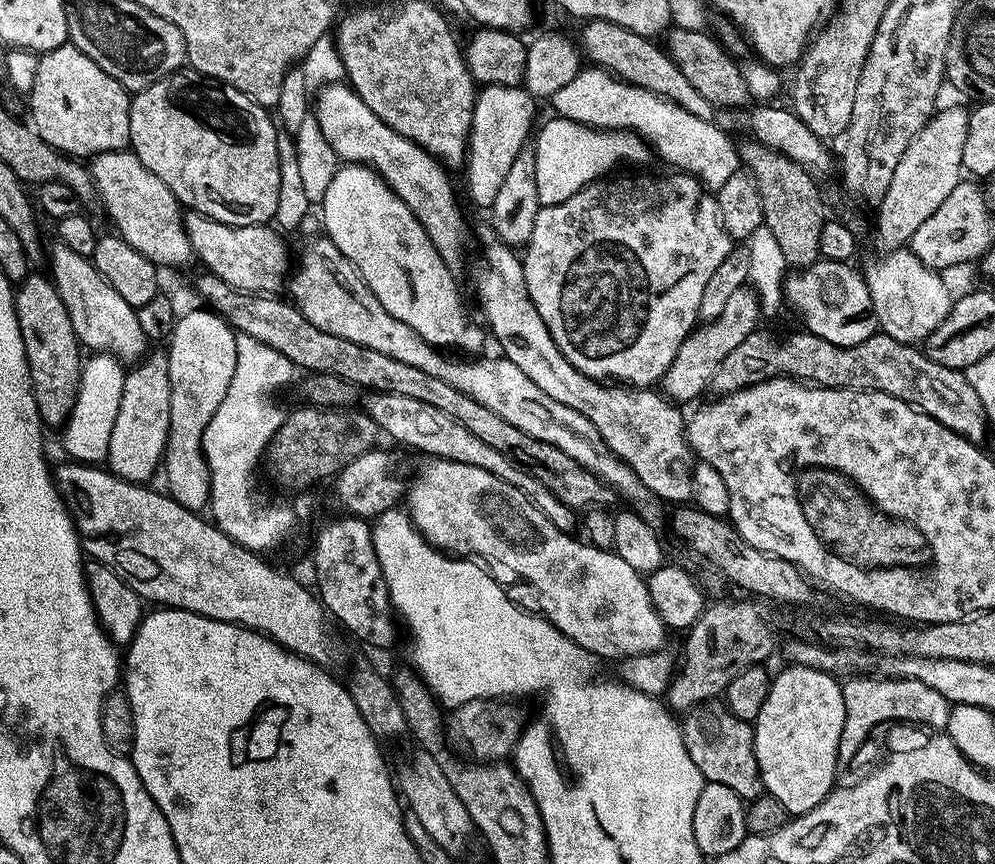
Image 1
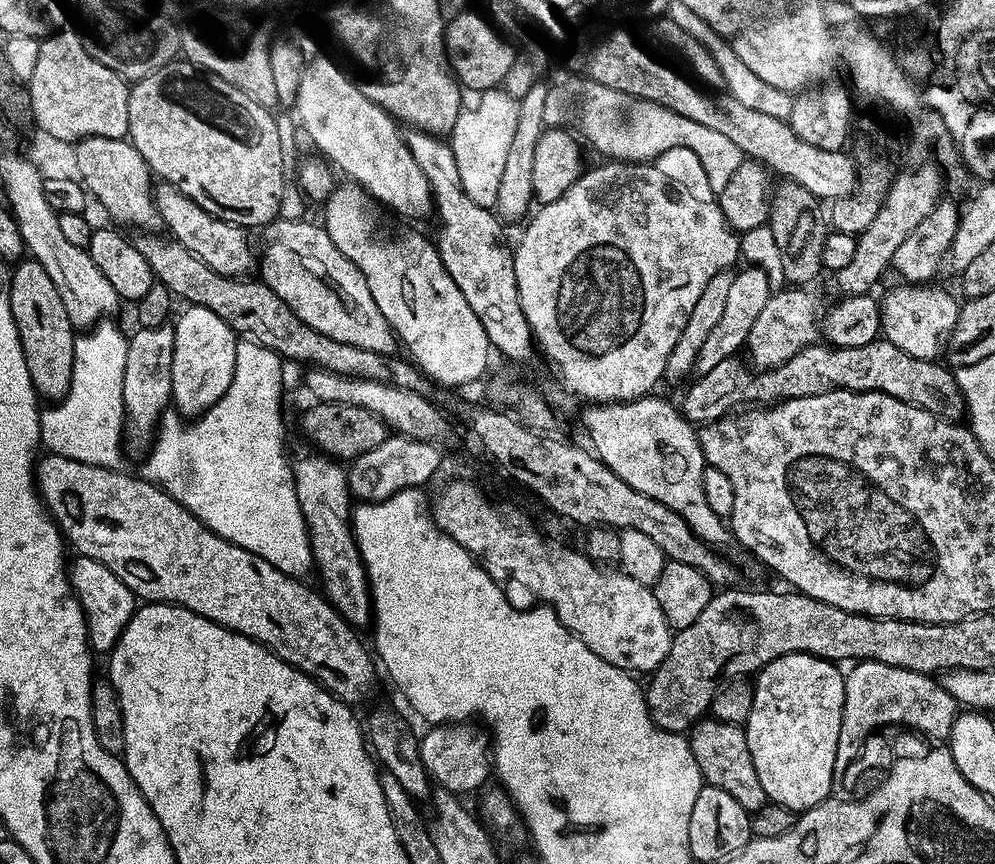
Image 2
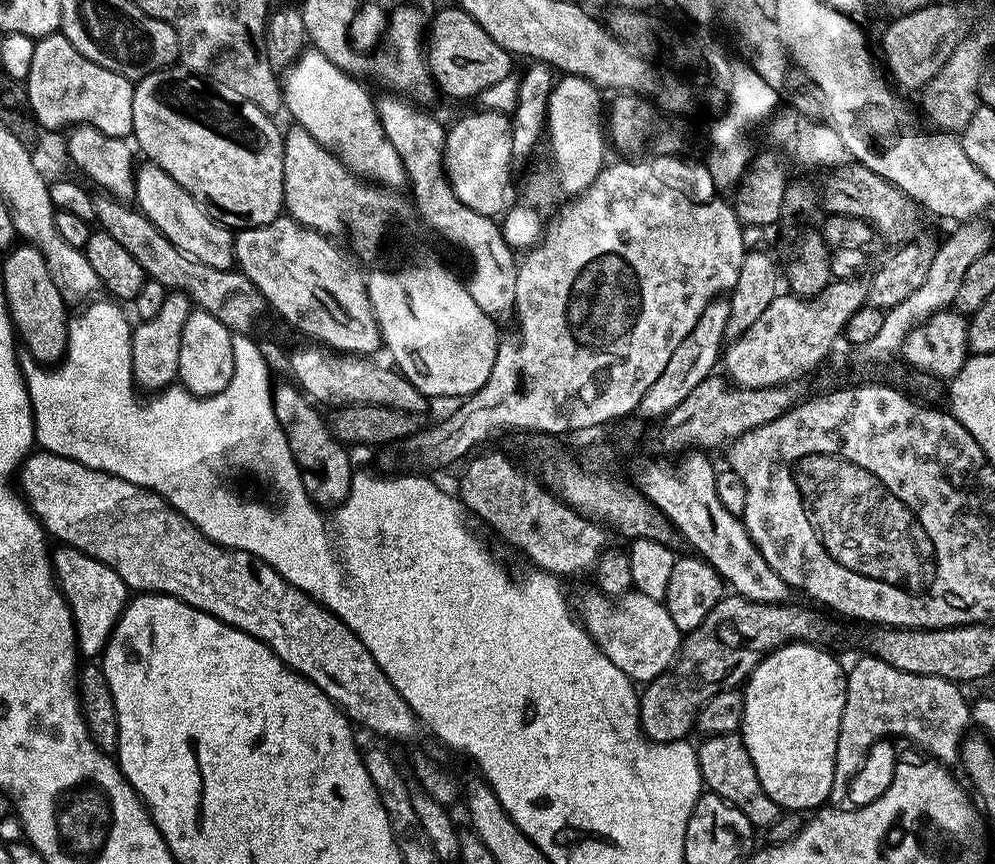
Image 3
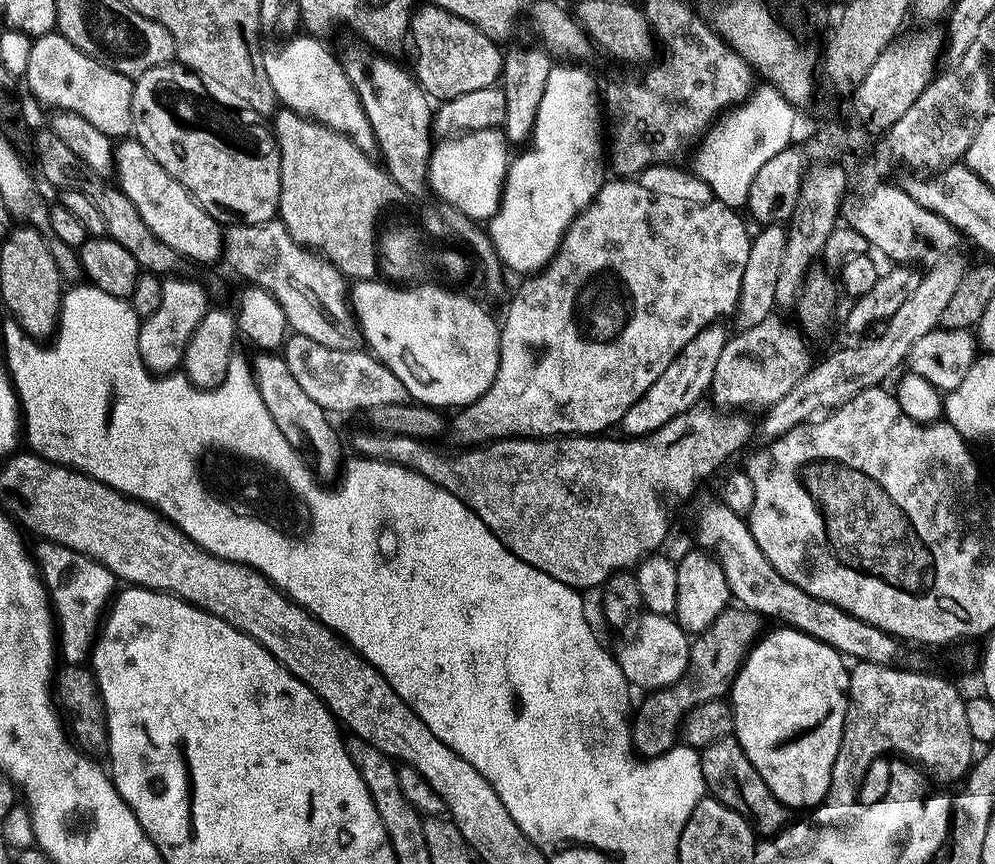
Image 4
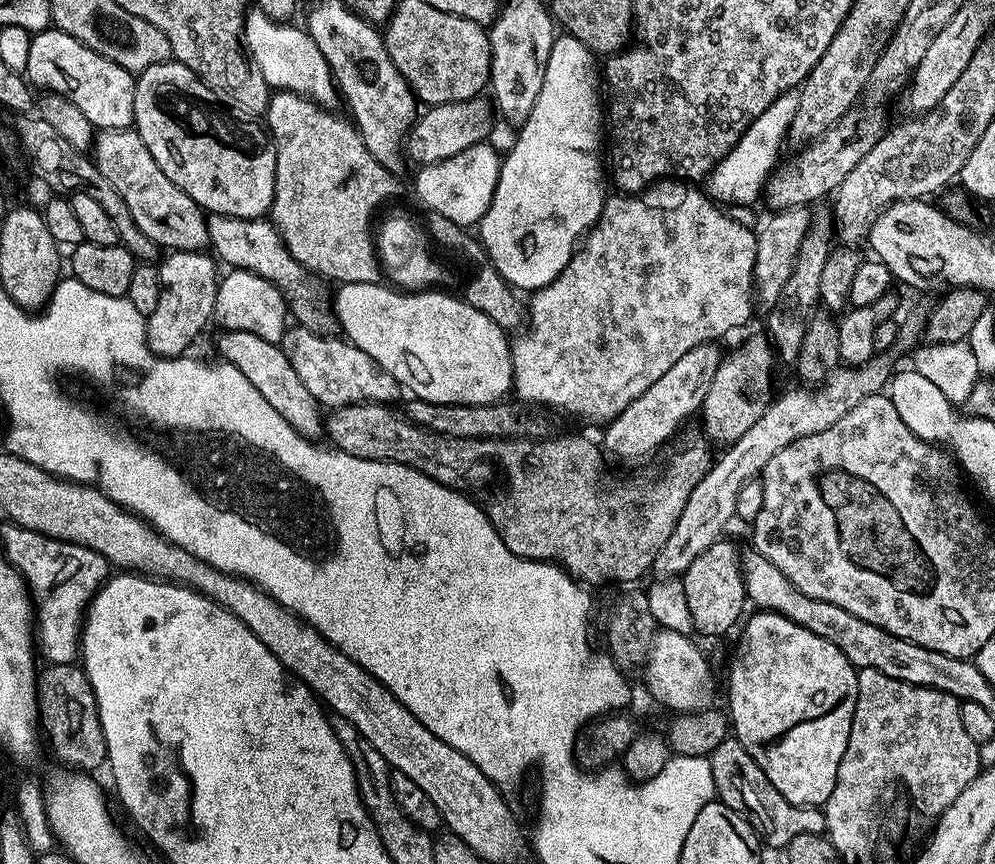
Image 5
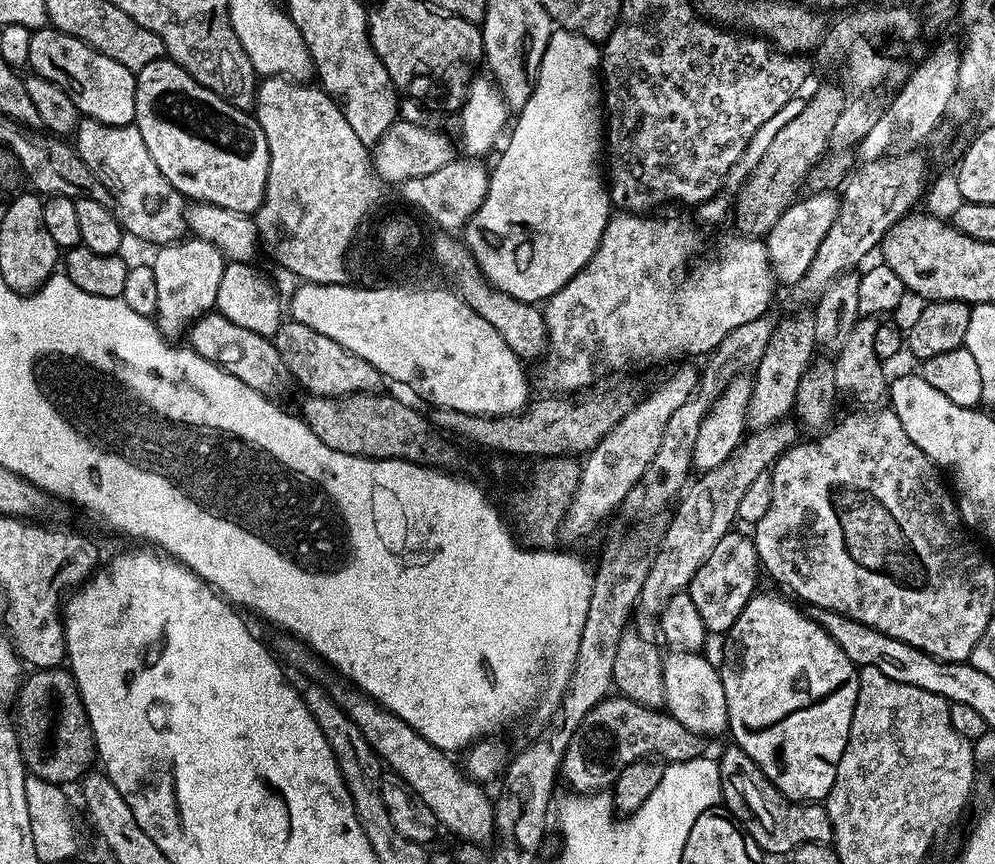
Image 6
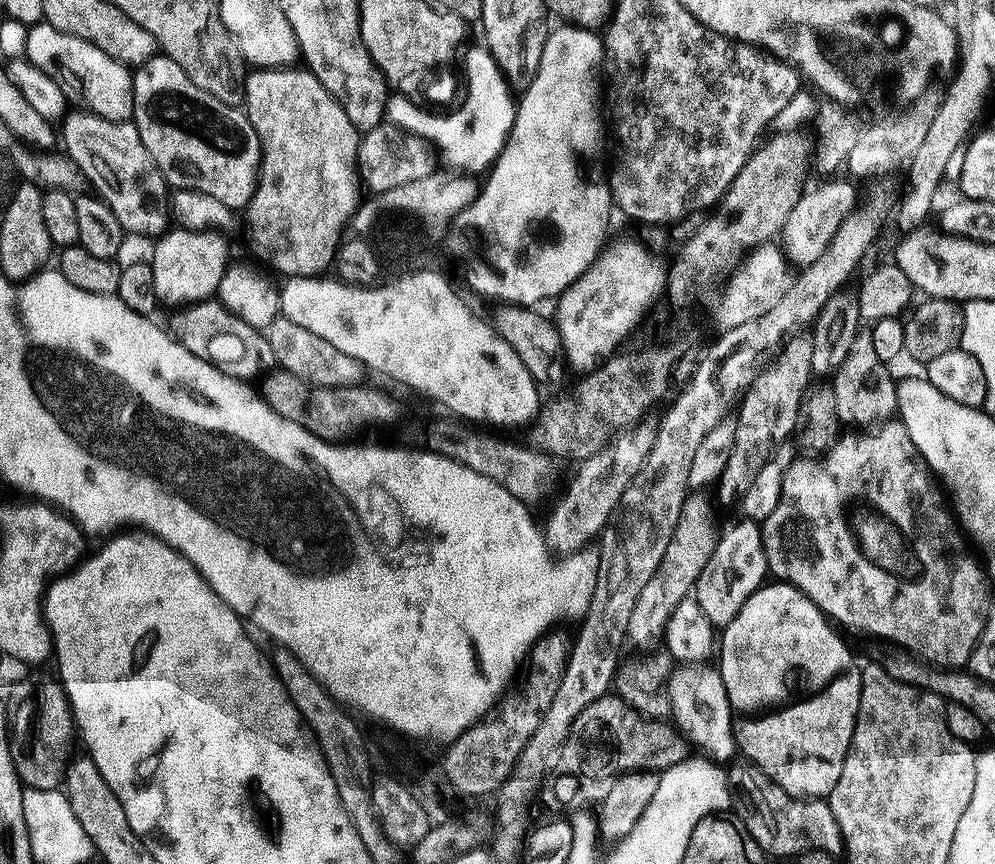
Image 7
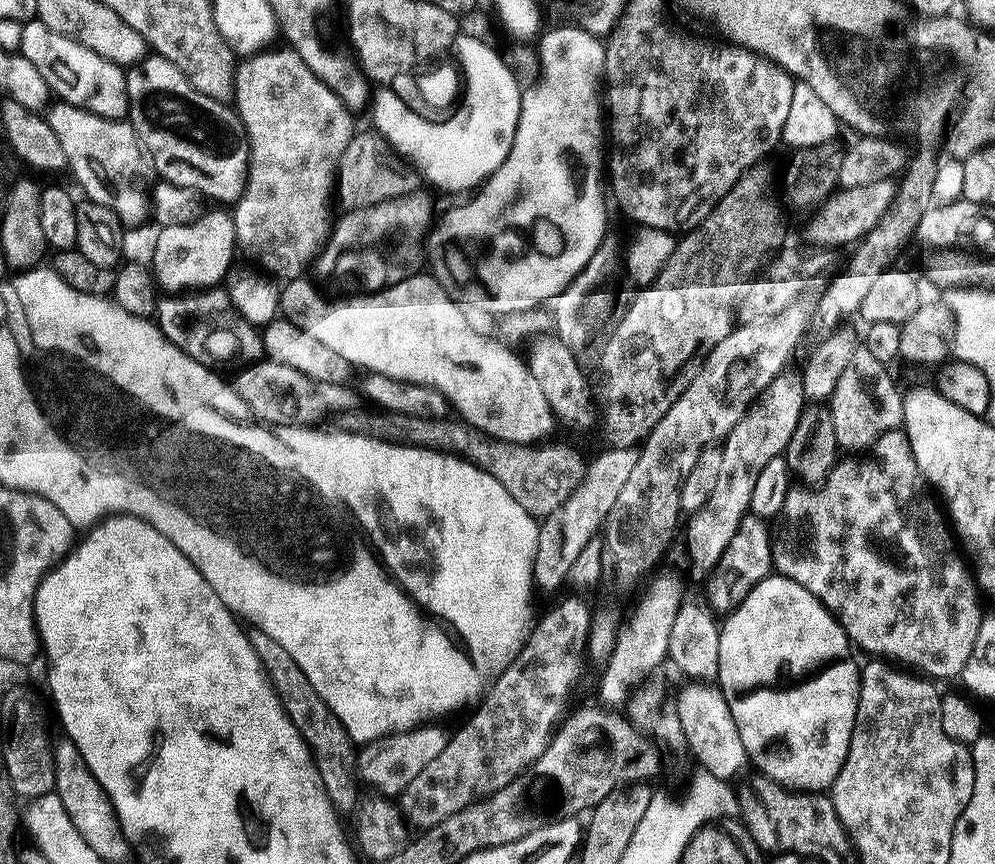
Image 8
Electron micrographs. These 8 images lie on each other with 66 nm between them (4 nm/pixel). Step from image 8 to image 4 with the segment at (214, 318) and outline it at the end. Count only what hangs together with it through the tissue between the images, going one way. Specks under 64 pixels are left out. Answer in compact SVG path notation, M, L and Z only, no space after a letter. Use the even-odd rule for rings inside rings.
M260 352L257 360L251 361L252 377L256 379L258 390L262 394L262 402L266 402L266 410L270 410L270 418L286 434L286 442L294 446L294 450L304 457L313 473L321 481L328 482L341 471L340 436L332 429L329 413L324 411L314 398L306 398L306 390L298 386L294 374L290 374L290 366L286 366L283 355L276 352Z

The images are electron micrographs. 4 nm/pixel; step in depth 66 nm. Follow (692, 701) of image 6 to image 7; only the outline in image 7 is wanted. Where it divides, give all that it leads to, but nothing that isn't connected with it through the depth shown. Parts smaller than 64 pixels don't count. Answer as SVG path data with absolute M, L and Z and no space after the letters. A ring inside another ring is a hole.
M680 666L671 673L667 679L668 700L671 704L671 719L674 721L675 727L693 745L696 744L701 748L705 757L711 758L716 762L731 761L732 755L737 755L736 734L734 731L734 713L728 695L726 694L726 686L722 682L719 671L715 667L707 669L704 666Z

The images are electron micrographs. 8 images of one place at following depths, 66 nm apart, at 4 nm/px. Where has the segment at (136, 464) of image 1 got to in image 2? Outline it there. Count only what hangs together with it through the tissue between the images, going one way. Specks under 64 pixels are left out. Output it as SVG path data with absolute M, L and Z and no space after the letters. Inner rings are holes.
M171 323L154 328L135 329L136 333L128 336L126 350L126 371L122 374L122 398L124 399L124 434L127 443L132 443L141 454L149 451L154 440L154 433L162 419L162 413L172 404L171 366L173 365L175 330Z

